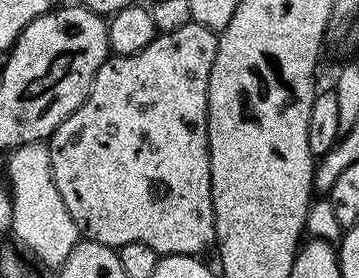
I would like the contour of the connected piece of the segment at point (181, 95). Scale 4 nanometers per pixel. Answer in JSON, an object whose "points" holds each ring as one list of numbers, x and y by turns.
{"points":[[189,21,176,31,159,33,144,47,144,51,136,51,123,57,111,55,96,71,96,79,80,107,56,127,56,131,48,138,50,158,52,159,52,179,56,183,56,191,60,191,60,199,64,199,64,207,68,207,68,215,77,223,79,230,89,240,99,241,105,245,120,246,124,243,148,243,152,251,160,255,205,254,205,249,215,244,214,208,212,207,212,179,210,178,210,144,206,134,206,112,208,111,208,75,212,75,212,63,216,59,218,33,195,21]]}

